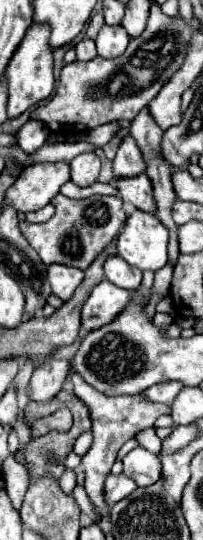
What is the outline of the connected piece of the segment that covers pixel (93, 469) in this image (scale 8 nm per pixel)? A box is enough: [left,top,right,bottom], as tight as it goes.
[71,375,171,515]

